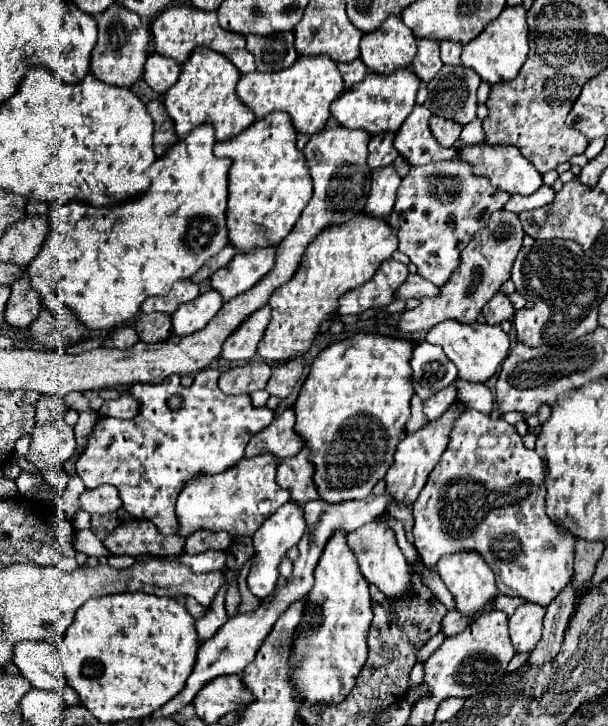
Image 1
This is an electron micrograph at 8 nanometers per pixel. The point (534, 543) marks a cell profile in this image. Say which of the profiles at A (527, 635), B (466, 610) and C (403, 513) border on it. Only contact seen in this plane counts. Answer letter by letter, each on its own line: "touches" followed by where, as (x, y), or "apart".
A: touches (535, 603)
B: touches (483, 561)
C: touches (413, 524)

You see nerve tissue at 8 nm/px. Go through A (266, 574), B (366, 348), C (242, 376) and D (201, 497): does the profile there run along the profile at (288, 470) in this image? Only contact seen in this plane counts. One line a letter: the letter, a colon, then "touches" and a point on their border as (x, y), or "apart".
A: touches (295, 502)
B: touches (312, 471)
C: apart
D: touches (279, 485)

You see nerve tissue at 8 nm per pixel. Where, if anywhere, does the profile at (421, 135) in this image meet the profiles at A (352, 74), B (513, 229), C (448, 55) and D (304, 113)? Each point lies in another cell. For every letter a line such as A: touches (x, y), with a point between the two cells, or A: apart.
A: apart
B: apart
C: apart
D: apart

